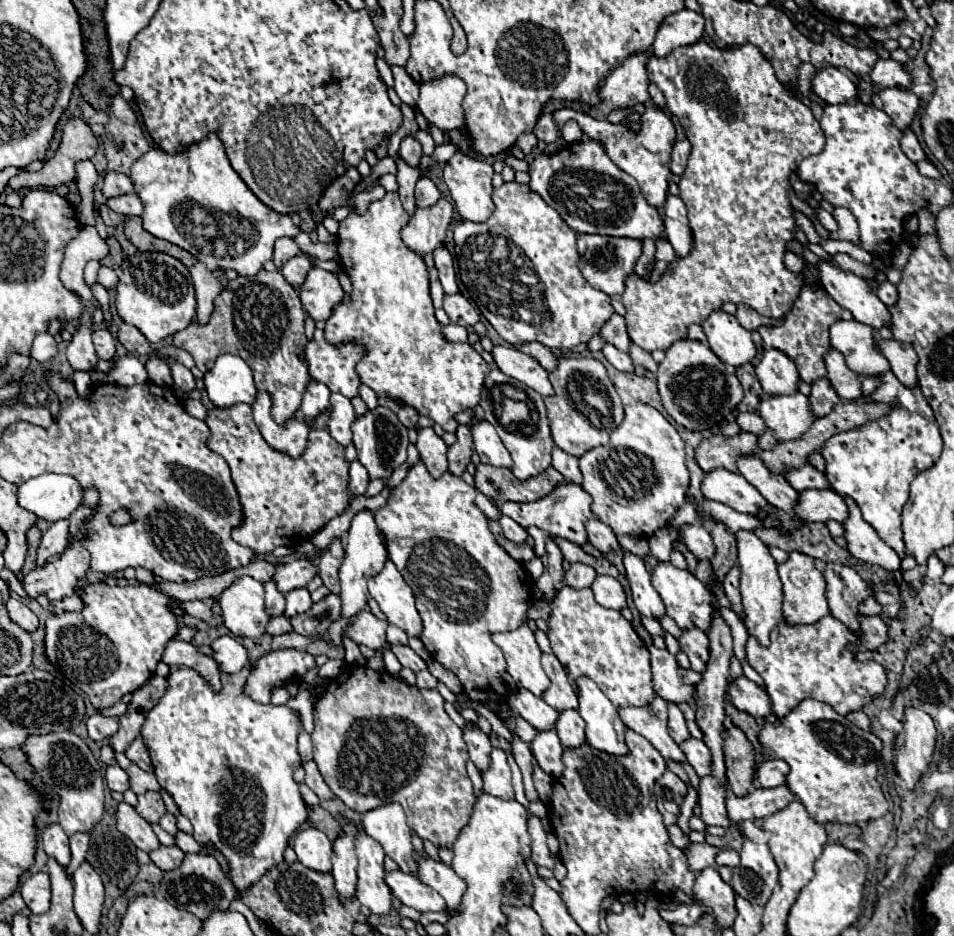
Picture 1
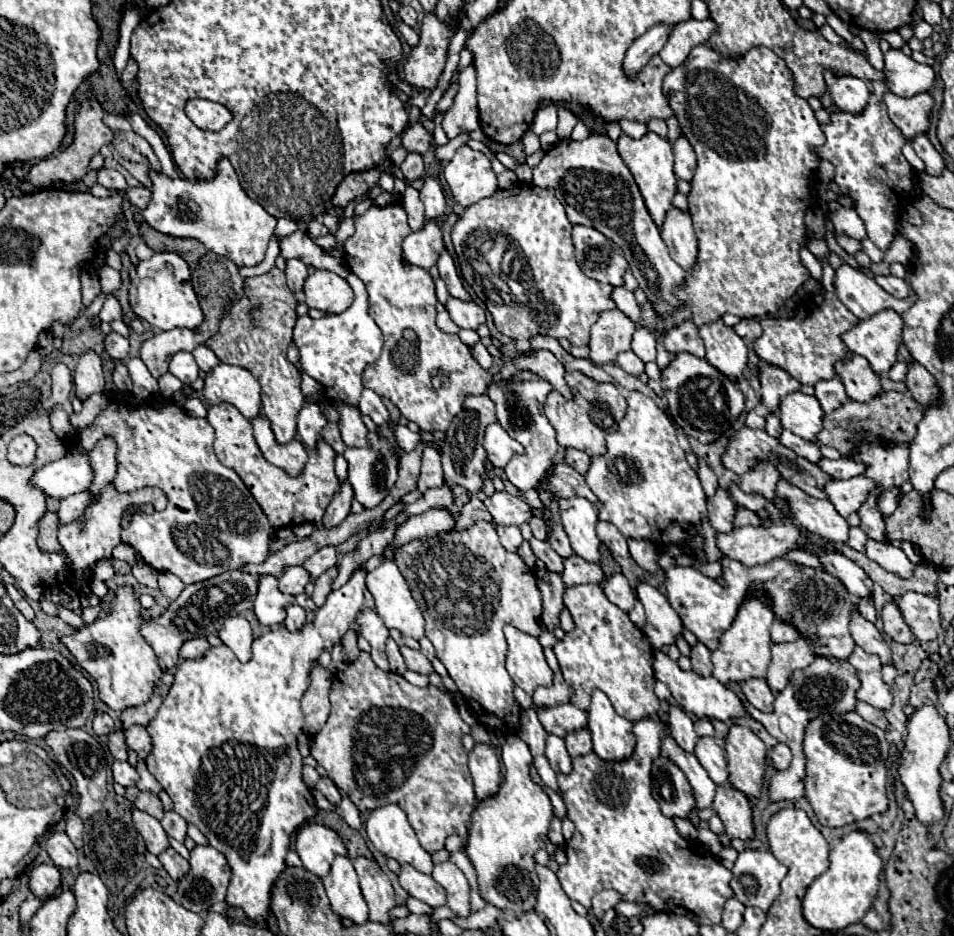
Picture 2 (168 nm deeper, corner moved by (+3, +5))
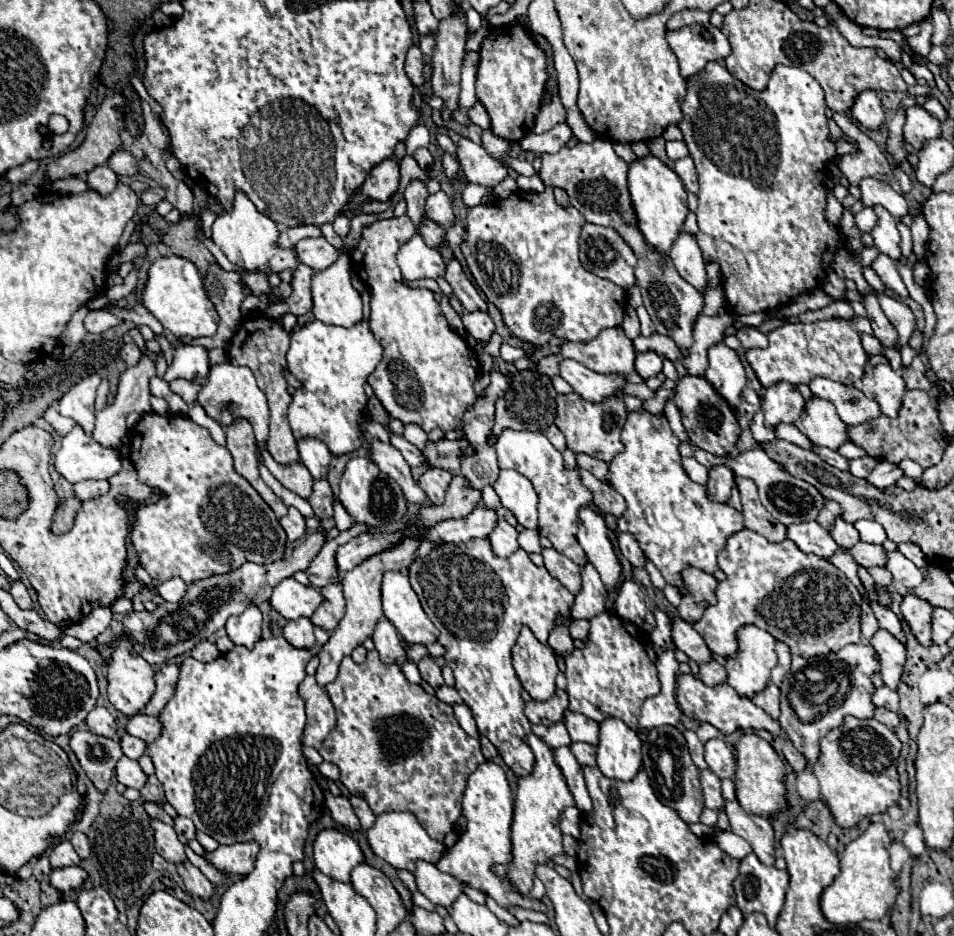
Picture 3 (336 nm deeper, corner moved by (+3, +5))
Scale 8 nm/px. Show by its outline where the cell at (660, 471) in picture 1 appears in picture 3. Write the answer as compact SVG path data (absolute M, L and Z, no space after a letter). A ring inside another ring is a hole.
M645 408L629 412L627 422L621 432L621 442L625 450L617 454L609 462L609 480L607 484L625 498L627 510L621 518L617 518L617 526L621 532L631 532L639 542L639 548L645 556L661 570L667 584L675 584L683 590L681 570L685 566L697 566L703 572L717 570L717 554L725 548L725 542L739 530L743 530L743 514L731 508L729 504L715 504L707 498L707 490L701 484L695 484L681 466L679 454L679 440L669 428L665 414L651 414Z

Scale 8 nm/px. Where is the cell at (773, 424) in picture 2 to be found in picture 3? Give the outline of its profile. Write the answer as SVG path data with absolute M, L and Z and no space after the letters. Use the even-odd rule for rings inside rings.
M777 424L777 426L775 426L775 434L777 434L777 438L783 438L783 440L787 440L787 442L791 442L791 444L801 446L801 448L807 448L807 450L811 448L809 438L803 436L793 424Z

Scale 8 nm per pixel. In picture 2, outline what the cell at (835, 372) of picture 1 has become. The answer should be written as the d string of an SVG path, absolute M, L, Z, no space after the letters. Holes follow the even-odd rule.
M851 354L847 360L841 360L837 364L837 376L845 384L849 398L855 402L869 402L883 392L879 374L869 368L869 362L863 356Z

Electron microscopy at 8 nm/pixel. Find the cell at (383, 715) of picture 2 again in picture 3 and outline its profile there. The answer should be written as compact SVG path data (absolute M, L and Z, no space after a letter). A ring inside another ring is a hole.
M377 650L367 652L365 662L357 664L351 656L341 662L337 678L325 686L335 710L337 726L327 736L319 754L323 760L335 764L341 770L341 784L353 796L365 796L375 816L389 810L413 812L427 834L443 842L461 816L461 802L469 772L477 768L485 758L477 738L471 738L457 722L453 708L427 694L419 684L411 684L395 664L381 664Z

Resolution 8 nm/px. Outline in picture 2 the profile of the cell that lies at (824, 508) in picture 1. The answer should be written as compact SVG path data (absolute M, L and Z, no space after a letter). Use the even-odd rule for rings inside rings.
M855 476L849 480L833 480L825 486L825 492L829 500L833 502L835 510L847 518L851 512L857 512L857 508L867 500L869 492L877 490L877 482L869 480L867 476Z

